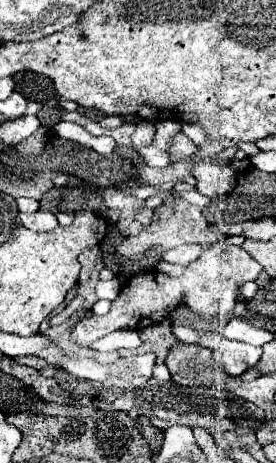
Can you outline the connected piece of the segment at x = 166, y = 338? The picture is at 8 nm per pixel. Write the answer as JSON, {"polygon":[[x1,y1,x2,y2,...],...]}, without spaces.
{"polygon":[[167,324,149,326,149,328,141,330,139,336,143,340,143,350,155,352,157,354,157,362,163,362,167,352,169,352,169,348,177,342,177,338,171,332,171,326,167,326]]}

